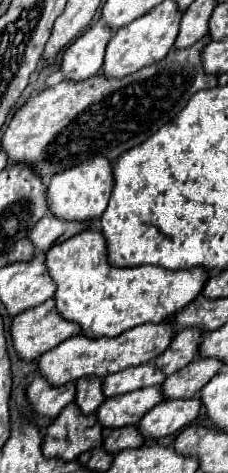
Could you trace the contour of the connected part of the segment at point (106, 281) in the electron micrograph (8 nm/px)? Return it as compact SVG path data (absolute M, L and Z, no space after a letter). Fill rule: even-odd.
M81 231L45 253L45 267L55 283L55 303L63 319L81 325L85 337L115 337L143 323L161 323L191 303L203 289L209 273L203 269L167 271L161 267L121 269L107 263L105 237L99 231Z

